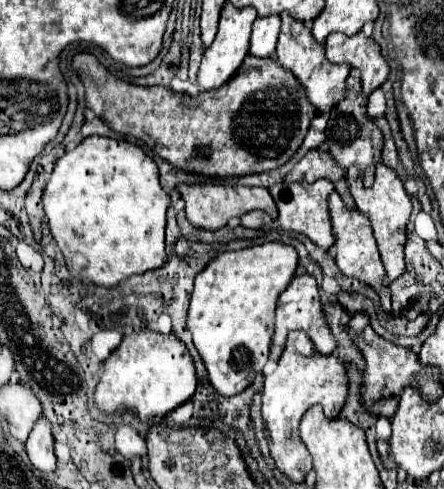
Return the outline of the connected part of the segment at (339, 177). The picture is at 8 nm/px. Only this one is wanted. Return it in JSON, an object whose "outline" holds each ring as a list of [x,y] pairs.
{"outline":[[[317,149],[309,151],[285,177],[285,183],[313,183],[317,179],[329,179],[333,185],[335,185],[335,191],[341,195],[343,203],[353,209],[355,203],[347,191],[347,185],[345,185],[345,173],[335,167],[333,159],[329,157],[329,153],[321,153]]]}

